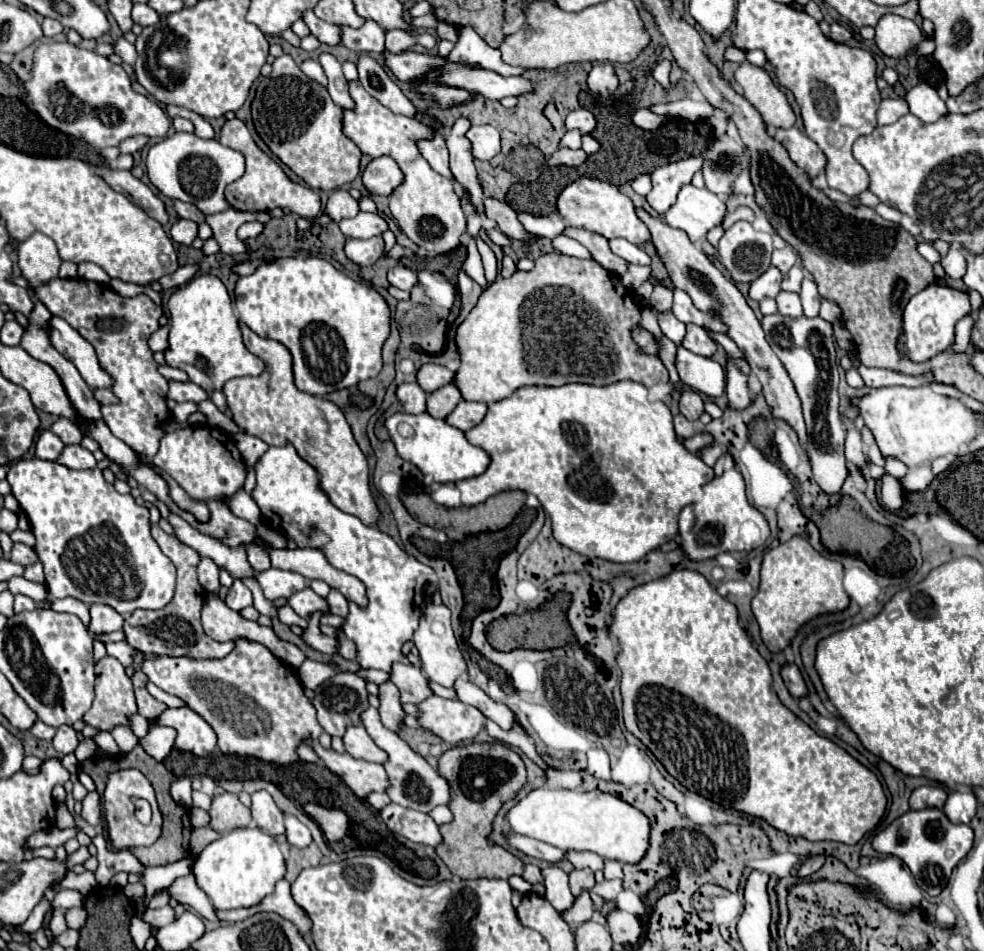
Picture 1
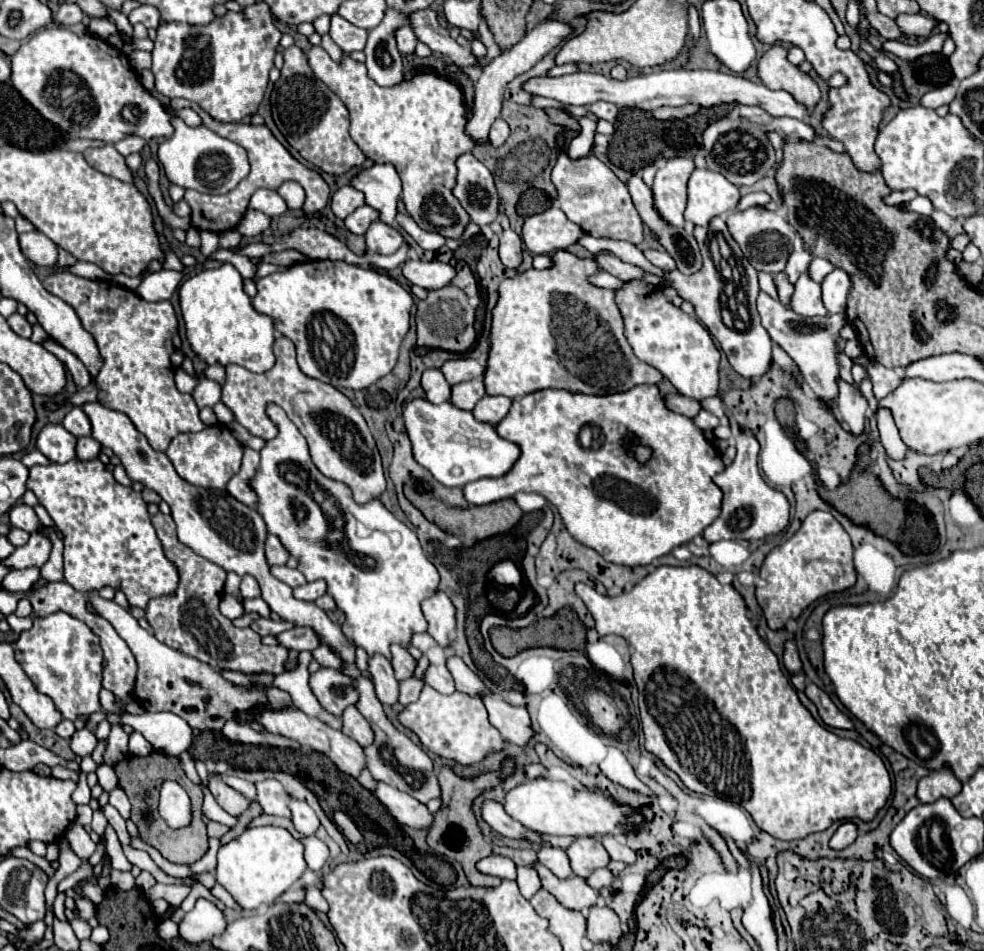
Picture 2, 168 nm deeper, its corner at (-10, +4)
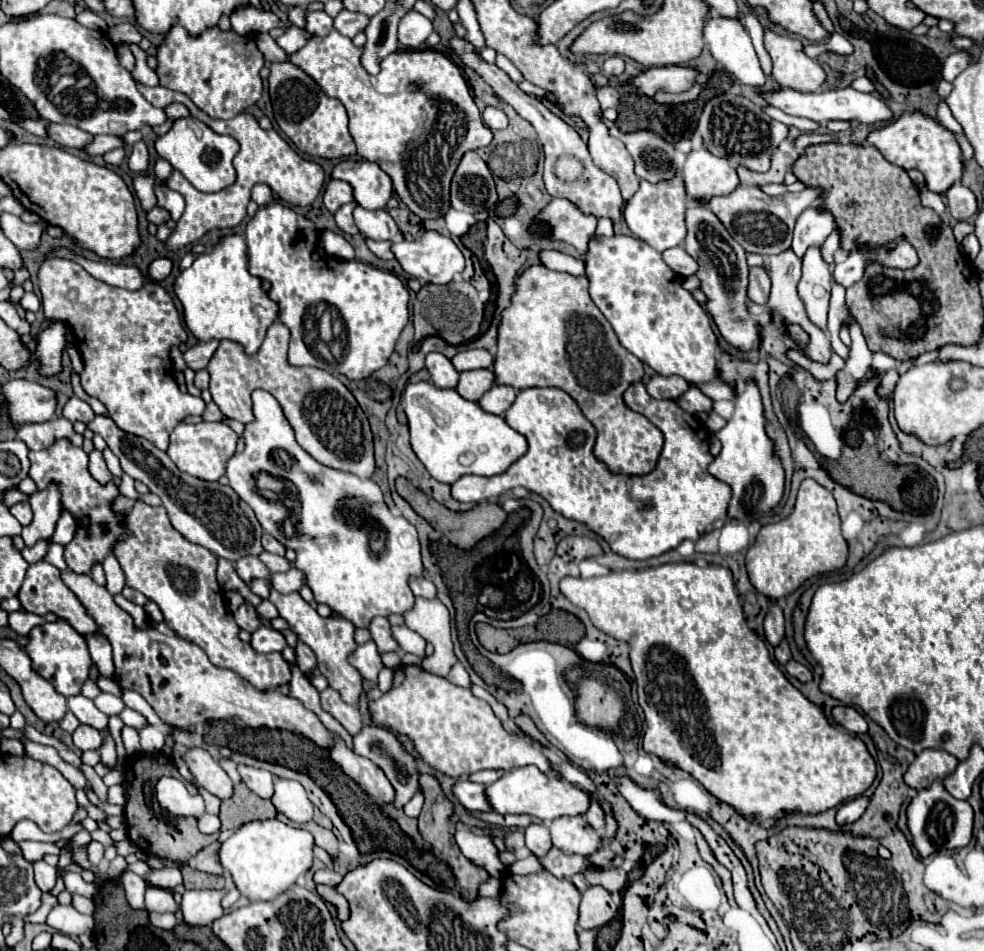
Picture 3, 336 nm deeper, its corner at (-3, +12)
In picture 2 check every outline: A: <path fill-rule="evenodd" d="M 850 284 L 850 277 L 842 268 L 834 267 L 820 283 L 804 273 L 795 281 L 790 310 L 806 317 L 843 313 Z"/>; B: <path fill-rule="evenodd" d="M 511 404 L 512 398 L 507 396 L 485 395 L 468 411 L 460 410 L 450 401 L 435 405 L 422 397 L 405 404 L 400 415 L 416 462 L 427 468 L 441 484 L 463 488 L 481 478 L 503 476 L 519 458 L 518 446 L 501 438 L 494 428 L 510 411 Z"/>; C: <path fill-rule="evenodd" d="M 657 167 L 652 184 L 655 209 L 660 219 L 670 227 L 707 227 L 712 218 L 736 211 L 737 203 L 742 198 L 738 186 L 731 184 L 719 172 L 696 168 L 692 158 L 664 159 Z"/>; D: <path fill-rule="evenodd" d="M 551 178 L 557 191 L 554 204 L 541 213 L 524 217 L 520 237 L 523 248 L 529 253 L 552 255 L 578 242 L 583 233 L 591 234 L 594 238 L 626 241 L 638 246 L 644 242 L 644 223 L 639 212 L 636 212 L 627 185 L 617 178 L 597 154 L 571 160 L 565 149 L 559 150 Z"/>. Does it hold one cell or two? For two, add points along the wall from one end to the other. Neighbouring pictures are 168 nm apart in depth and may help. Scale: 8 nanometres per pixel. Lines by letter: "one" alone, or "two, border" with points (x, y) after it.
A: two, border (820, 283), (821, 301), (827, 311)
B: two, border (471, 411), (470, 413), (478, 421), (490, 423), (494, 426)
C: two, border (695, 167), (688, 177), (686, 185), (687, 198), (683, 219), (687, 224)
D: two, border (554, 203), (569, 218), (584, 232)

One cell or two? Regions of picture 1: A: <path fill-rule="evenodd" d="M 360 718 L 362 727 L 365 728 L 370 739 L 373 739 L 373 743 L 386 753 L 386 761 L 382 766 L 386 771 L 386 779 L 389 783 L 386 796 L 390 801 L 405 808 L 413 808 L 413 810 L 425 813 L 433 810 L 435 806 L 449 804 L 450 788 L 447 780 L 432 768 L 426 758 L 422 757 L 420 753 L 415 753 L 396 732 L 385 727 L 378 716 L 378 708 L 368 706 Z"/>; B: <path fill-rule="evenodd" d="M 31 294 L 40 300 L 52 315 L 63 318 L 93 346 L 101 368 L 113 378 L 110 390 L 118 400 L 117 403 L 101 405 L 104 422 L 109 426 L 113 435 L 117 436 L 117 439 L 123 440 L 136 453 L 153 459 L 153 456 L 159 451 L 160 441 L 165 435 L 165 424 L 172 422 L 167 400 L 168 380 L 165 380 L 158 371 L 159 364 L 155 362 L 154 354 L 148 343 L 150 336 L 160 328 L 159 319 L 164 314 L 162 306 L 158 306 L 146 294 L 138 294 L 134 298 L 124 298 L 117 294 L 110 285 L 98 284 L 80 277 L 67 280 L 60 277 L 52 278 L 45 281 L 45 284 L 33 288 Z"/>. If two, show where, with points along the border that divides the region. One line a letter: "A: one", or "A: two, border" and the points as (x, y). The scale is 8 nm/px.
A: one
B: one

